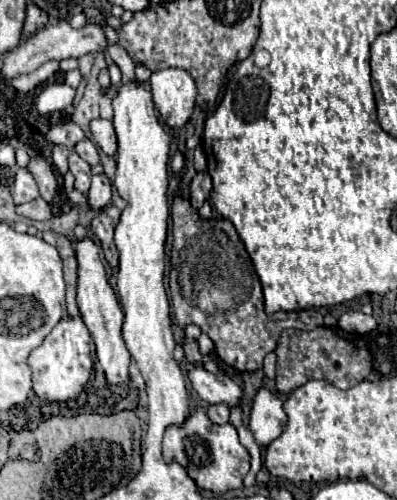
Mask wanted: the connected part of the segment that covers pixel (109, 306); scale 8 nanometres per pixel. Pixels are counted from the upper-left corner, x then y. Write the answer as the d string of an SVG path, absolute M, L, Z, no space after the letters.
M72 237L72 249L76 253L76 261L78 261L78 287L76 287L76 301L78 301L78 309L80 309L80 317L86 325L86 329L90 331L90 337L94 339L96 345L96 357L98 363L104 371L104 377L110 383L118 383L118 385L130 385L130 377L128 377L128 365L130 365L130 353L124 345L122 339L122 321L124 321L124 313L118 305L118 299L114 295L112 285L108 283L106 271L104 271L104 263L100 259L100 251L98 245L90 239L76 239Z

